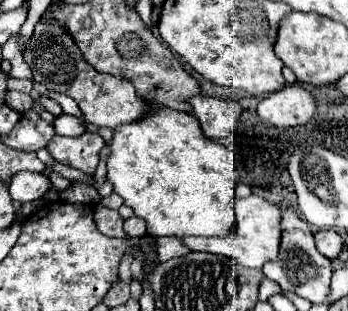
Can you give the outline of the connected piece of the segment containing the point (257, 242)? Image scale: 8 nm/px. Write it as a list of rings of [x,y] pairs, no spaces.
[[[251,194],[249,198],[237,198],[235,200],[235,214],[237,214],[237,226],[235,236],[231,238],[183,238],[183,242],[195,250],[195,252],[211,252],[211,254],[223,254],[233,258],[239,266],[245,268],[263,268],[265,262],[277,260],[279,244],[281,244],[281,210],[267,202],[261,196]]]

